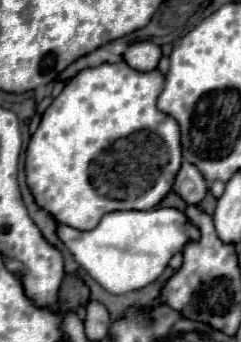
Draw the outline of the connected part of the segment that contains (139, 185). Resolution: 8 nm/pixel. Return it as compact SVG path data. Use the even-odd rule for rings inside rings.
M124 61L118 63L104 63L100 67L94 69L84 69L80 71L74 79L70 79L66 83L66 87L62 89L62 93L54 99L54 103L44 111L40 127L36 129L34 137L28 143L26 149L26 179L28 179L28 187L36 199L36 203L48 211L56 221L66 223L70 227L76 229L94 229L100 223L100 217L104 217L104 213L112 213L112 211L128 211L128 209L136 209L136 211L144 211L144 209L152 209L158 203L162 203L166 199L166 195L172 191L176 173L182 165L182 149L180 149L180 127L176 125L174 117L168 117L164 113L160 113L156 109L156 99L164 89L164 75L158 69L152 71L136 71L132 67L128 67Z

